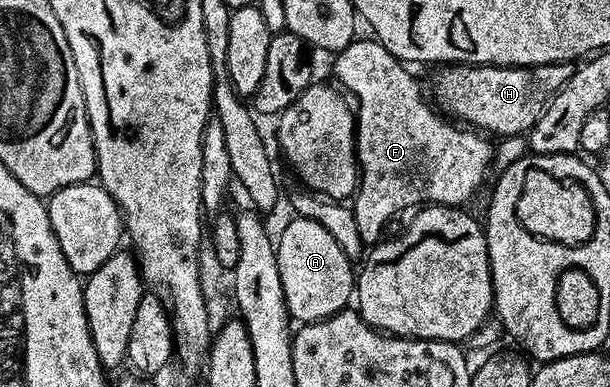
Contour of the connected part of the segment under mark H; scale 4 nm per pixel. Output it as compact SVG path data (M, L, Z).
M572 62L534 67L449 65L442 70L445 72L433 87L437 94L436 106L446 116L490 136L524 136L536 125L539 117L543 117L553 98L560 93L563 85L567 85L574 70Z

